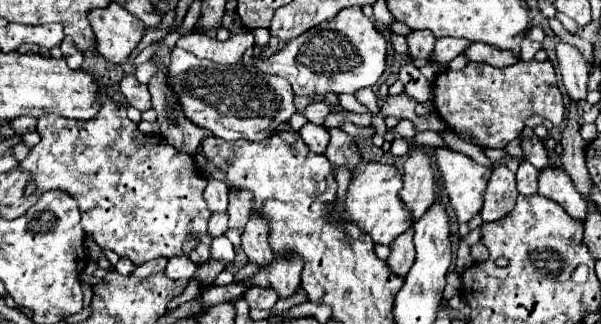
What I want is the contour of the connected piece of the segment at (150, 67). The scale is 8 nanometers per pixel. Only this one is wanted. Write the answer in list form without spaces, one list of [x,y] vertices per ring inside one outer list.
[[[149,60],[149,62],[145,62],[145,64],[139,64],[139,66],[137,66],[137,72],[135,72],[135,76],[137,76],[137,80],[139,80],[141,84],[147,84],[153,74],[155,74],[155,62],[153,62],[153,60]]]

